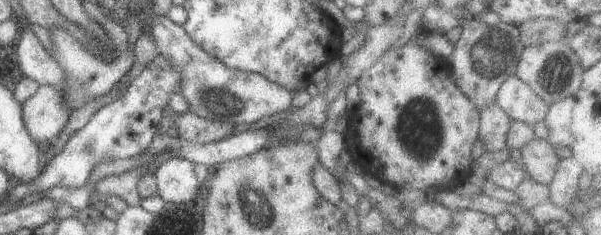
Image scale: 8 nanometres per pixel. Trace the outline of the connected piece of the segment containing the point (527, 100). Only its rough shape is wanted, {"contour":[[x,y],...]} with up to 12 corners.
{"contour":[[515,75],[501,83],[497,106],[530,127],[549,107]]}

